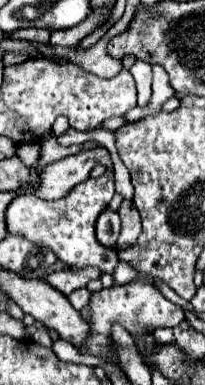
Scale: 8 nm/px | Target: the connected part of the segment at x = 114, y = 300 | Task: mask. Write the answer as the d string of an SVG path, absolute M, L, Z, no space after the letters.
M131 281L127 285L113 285L111 289L101 289L91 295L91 339L89 339L89 349L81 349L83 353L91 353L103 359L105 351L109 349L111 341L111 325L119 323L123 325L133 337L147 335L147 329L157 329L157 327L171 327L179 325L179 321L185 319L185 313L179 305L171 303L169 299L163 297L163 293L143 281Z

